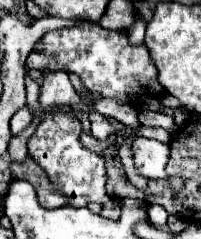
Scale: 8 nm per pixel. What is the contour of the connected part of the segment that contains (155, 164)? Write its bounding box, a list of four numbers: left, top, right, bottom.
[132,137,184,192]

